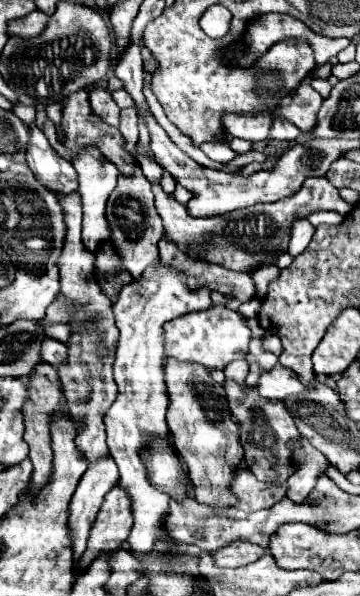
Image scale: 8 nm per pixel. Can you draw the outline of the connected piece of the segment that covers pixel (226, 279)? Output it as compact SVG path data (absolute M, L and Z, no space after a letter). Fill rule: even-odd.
M165 237L161 239L159 255L163 261L173 261L175 267L179 267L181 271L187 273L189 289L197 289L197 287L217 289L223 295L231 293L241 303L255 297L255 285L247 273L225 269L217 263L209 263L203 259L189 257L187 253L177 251L177 247L171 241L167 241Z

